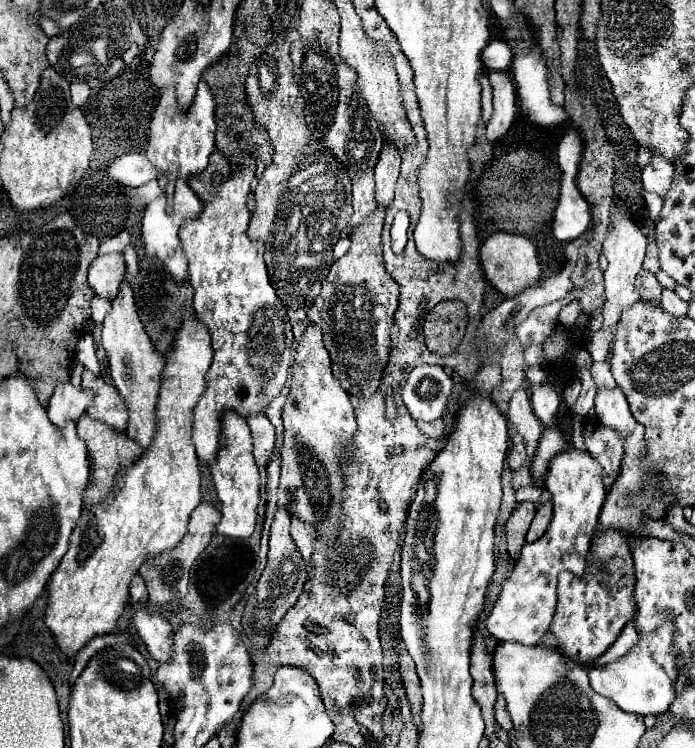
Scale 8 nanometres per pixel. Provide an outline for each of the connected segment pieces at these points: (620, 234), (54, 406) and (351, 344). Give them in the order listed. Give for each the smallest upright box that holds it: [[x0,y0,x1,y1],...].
[[602,211,648,331],[48,381,92,429],[308,171,398,397]]

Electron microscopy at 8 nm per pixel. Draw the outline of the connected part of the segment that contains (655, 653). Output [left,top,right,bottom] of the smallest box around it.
[590,619,676,715]

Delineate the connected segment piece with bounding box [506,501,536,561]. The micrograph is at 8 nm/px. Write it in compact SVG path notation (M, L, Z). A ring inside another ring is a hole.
M526 501L526 503L520 503L514 513L510 515L508 523L506 523L506 541L508 541L508 553L510 557L518 561L520 558L520 547L526 543L526 531L534 519L534 513L536 513L536 507L534 503Z

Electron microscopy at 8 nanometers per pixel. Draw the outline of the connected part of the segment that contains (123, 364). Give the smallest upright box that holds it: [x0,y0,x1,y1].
[102,279,164,449]

